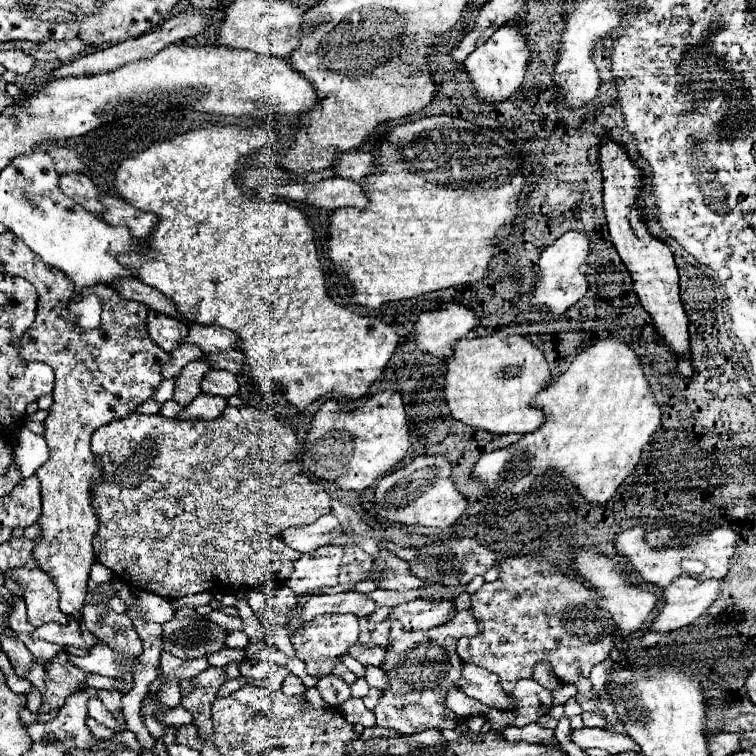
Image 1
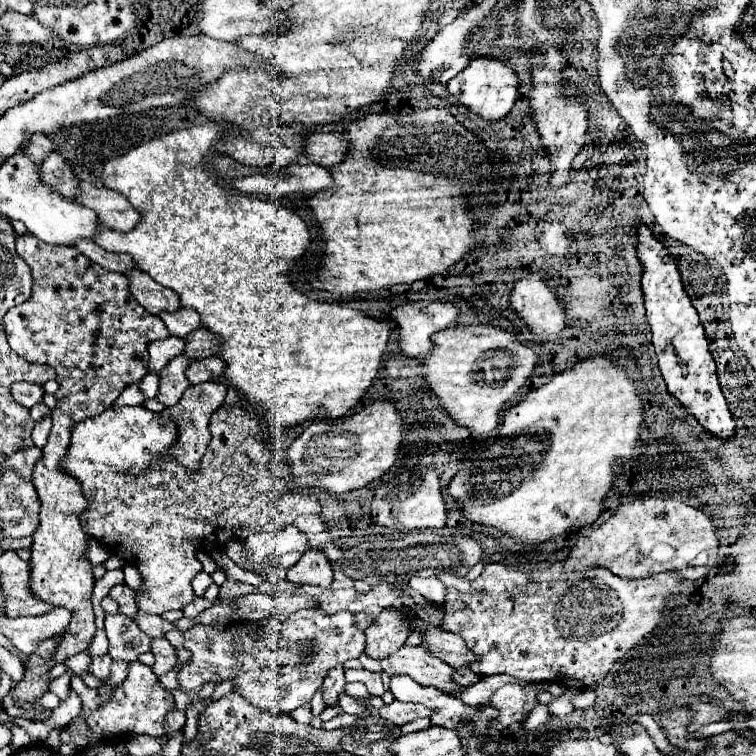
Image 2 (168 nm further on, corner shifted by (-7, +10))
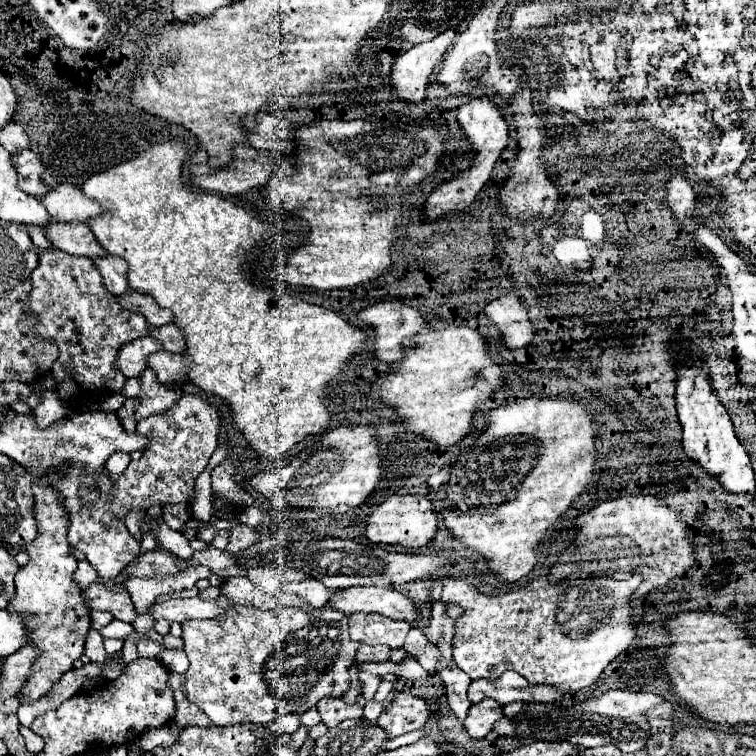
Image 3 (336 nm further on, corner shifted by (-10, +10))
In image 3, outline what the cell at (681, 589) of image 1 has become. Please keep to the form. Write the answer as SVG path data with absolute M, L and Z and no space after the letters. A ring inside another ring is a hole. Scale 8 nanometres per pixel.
M638 574L622 582L612 578L578 578L570 582L560 582L558 588L554 590L546 578L538 578L516 592L508 592L502 596L486 596L480 594L474 586L470 586L464 578L446 580L442 590L442 600L464 608L464 614L454 624L454 638L452 638L454 662L472 680L478 678L496 680L506 670L516 670L534 686L546 684L562 692L578 692L594 684L604 672L604 668L620 652L624 652L628 642L636 636L636 630L630 622L630 610L632 610L630 596L640 586L640 582L642 576Z

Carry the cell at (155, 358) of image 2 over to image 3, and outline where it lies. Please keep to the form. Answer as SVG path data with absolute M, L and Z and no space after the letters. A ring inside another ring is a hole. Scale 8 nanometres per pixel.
M150 336L126 342L118 350L114 368L126 378L138 378L138 374L142 374L142 370L146 368L146 358L154 354L154 350L162 350L162 346L158 346L158 342L152 342Z

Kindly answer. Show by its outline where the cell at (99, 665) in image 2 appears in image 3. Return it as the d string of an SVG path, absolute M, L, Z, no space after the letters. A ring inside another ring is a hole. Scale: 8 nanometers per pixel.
M90 628L88 636L86 636L86 644L84 644L84 654L90 658L90 662L94 664L102 664L106 660L106 650L102 646L102 636Z

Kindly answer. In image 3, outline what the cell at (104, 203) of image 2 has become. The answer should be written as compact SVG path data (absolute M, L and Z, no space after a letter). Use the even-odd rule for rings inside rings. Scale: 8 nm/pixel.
M60 184L48 190L44 196L40 196L40 202L58 222L86 222L102 210L98 202L80 194L80 190L72 184Z

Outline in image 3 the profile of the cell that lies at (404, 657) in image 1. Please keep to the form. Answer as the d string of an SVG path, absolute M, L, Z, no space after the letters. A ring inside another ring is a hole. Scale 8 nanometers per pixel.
M402 691L382 710L376 724L392 740L406 732L422 728L428 716L430 716L430 710L425 700L411 696L409 691Z

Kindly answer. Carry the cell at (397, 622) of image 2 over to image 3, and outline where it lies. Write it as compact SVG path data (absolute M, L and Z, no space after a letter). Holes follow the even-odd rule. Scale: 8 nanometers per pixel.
M362 644L356 652L356 662L386 662L388 660L388 646L366 646Z

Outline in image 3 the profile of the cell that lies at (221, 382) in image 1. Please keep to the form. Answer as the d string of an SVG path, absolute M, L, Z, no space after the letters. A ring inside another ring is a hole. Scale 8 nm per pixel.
M158 350L148 356L146 366L156 372L156 378L162 384L170 384L182 378L180 374L186 370L186 366L190 366L190 362L186 362L186 354L170 354L166 350Z

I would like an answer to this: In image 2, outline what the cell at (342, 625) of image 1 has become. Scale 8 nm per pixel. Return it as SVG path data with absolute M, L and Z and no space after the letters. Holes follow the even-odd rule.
M313 608L301 610L289 618L271 616L259 622L243 620L225 628L197 624L189 632L185 632L185 648L193 654L193 658L191 664L183 666L179 672L179 682L183 688L195 690L209 680L233 678L235 690L239 690L241 696L253 702L253 706L263 708L269 714L289 714L313 698L313 694L317 692L317 688L321 688L321 682L331 668L341 666L345 660L359 658L359 654L365 650L365 634L355 624L355 614L345 610L337 614L325 614L321 608Z

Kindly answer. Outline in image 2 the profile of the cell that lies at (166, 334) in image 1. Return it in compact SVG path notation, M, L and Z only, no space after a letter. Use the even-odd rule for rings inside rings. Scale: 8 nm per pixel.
M131 270L127 274L131 282L131 292L135 300L151 314L161 314L161 312L177 312L181 308L179 298L173 290L167 290L165 286L159 286L151 276L143 274L141 270Z

